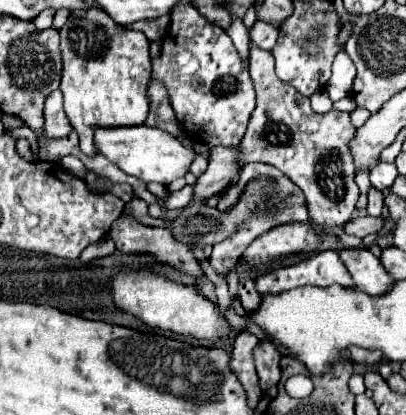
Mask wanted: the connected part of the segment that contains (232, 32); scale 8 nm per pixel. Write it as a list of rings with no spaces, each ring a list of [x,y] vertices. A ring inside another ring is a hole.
[[[231,16],[231,24],[229,24],[229,28],[225,28],[225,32],[227,32],[229,38],[233,40],[233,44],[235,44],[235,48],[241,52],[241,56],[249,56],[249,32],[247,32],[247,28],[243,26],[241,18]]]

